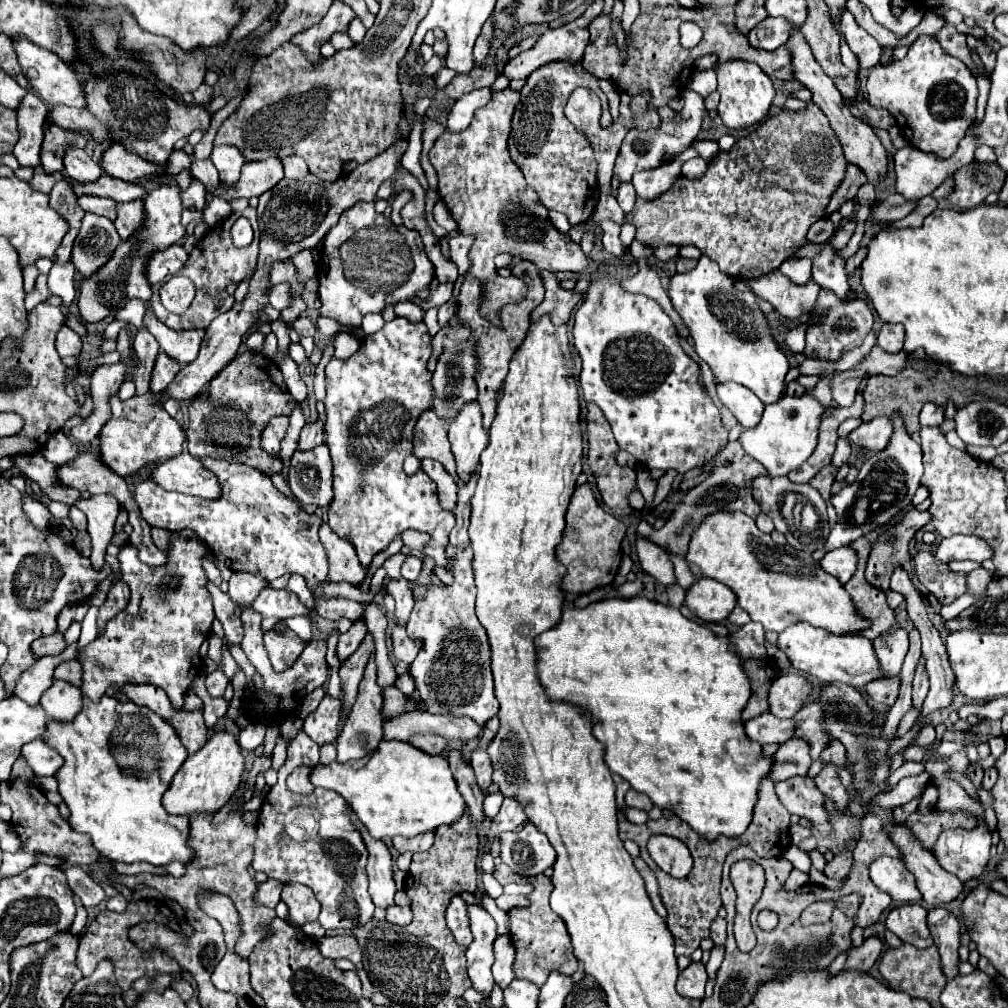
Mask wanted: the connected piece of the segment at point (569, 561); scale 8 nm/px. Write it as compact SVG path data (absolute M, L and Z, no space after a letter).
M581 484L575 488L565 520L567 526L563 532L563 542L557 546L557 560L567 568L563 590L585 594L595 588L613 584L615 566L619 570L621 564L621 540L625 536L625 524L599 506L589 484Z

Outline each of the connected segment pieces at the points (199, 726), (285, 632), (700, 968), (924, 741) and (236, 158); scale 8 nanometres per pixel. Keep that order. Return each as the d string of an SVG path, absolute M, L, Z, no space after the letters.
M181 710L177 718L167 718L167 724L175 728L179 740L183 742L189 754L195 754L207 742L207 728L203 722L203 712L199 710L195 712Z
M275 628L265 632L265 648L269 654L269 660L275 670L287 670L291 664L299 658L303 648L307 646L305 640L301 640L293 630L283 628L277 632Z
M693 962L689 968L679 972L677 980L677 992L685 998L697 998L703 1000L705 996L705 982L707 982L707 972L701 962Z
M925 724L923 726L923 730L917 734L917 738L915 738L915 742L917 745L925 746L931 744L936 739L936 731L933 726L929 726L929 724Z
M221 146L221 148L213 148L211 162L217 166L217 170L221 174L221 182L225 182L227 186L233 186L239 180L241 166L247 160L243 160L243 154L237 148Z

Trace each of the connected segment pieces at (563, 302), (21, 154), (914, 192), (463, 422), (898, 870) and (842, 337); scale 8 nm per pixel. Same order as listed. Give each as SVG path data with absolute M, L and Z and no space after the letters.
M543 272L543 284L545 284L545 300L539 304L539 308L535 308L531 320L539 320L543 314L549 314L557 326L565 324L573 308L579 304L581 294L575 290L565 290L561 282L549 272Z
M27 92L21 106L17 108L17 122L19 122L19 142L13 148L13 156L17 158L19 166L37 168L41 142L43 142L43 122L47 118L47 106L35 92Z
M967 134L961 142L959 142L959 148L957 152L947 158L947 160L939 160L937 156L929 156L927 152L921 152L917 150L915 146L905 146L901 150L897 150L897 154L893 156L893 162L895 162L895 172L897 172L897 184L895 184L895 190L905 198L905 200L921 200L925 196L929 196L937 186L941 186L953 172L957 172L961 166L965 164L971 164L975 160L975 148L977 148L977 138L973 136L971 140L971 134Z
M477 402L467 404L461 414L449 424L449 442L459 470L457 486L467 484L467 480L471 480L471 476L479 468L481 452L489 444L489 436L483 430Z
M875 858L869 864L869 878L879 890L887 892L899 904L921 900L921 892L915 886L915 876L905 868L901 858Z
M821 290L815 308L827 308L829 314L825 316L825 320L821 324L807 328L807 332L805 332L805 340L807 340L805 354L817 352L821 356L821 360L827 360L827 362L835 362L847 350L861 346L863 338L869 334L869 330L873 326L873 314L869 310L869 304L861 298L857 298L853 302L843 302L831 290Z

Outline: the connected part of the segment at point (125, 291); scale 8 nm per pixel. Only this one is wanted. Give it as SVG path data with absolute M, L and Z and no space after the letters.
M177 184L171 186L157 186L153 188L145 198L145 224L143 230L135 232L131 240L125 240L115 248L115 256L95 272L95 276L83 280L79 284L79 316L83 322L101 322L105 318L113 318L115 312L125 304L125 300L139 298L139 300L149 300L151 298L151 286L149 280L143 272L143 264L147 264L147 256L155 250L169 248L173 244L179 244L181 238L185 236L185 226L181 224L181 192Z

